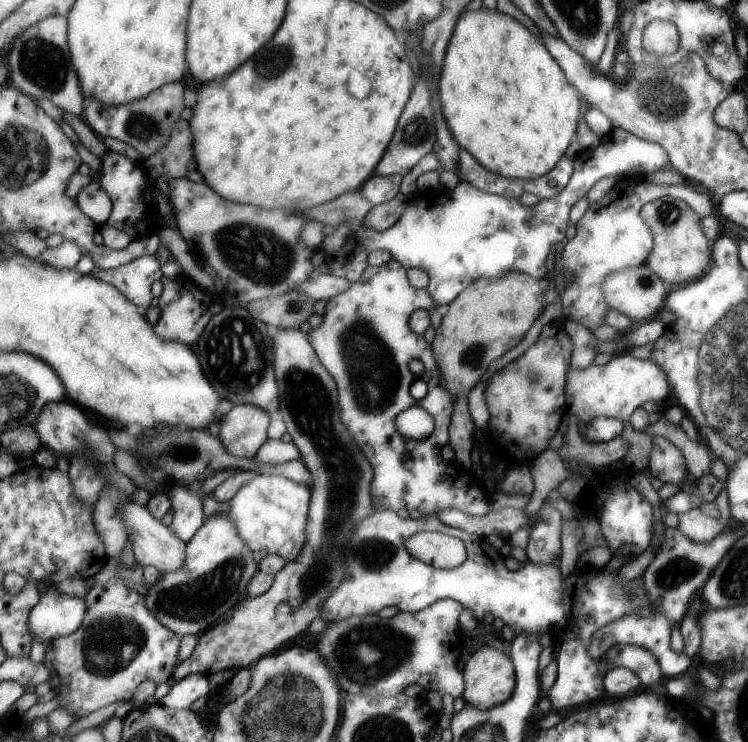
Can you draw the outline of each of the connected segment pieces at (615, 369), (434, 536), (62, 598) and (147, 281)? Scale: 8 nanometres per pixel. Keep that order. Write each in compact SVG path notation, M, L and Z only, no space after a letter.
M628 353L616 354L603 365L590 365L585 369L569 367L565 384L567 412L585 424L598 417L612 417L624 422L644 402L658 402L668 394L669 380L666 380L662 369L650 358L638 360Z
M420 531L403 543L414 558L437 569L450 570L467 560L464 542L444 533Z
M50 586L29 616L29 631L45 643L80 628L87 611L86 600L71 597Z
M142 255L116 269L102 270L95 266L90 274L119 288L142 310L148 309L152 302L150 284L163 277L154 255Z

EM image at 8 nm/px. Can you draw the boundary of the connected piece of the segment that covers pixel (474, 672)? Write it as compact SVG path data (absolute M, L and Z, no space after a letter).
M482 644L472 651L463 672L465 691L462 693L462 698L466 704L475 706L477 709L497 707L502 702L505 703L516 690L517 669L513 658L508 652L492 648L489 644L486 646Z

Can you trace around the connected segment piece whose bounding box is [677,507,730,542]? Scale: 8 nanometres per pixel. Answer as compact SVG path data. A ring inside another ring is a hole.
M694 507L686 512L686 514L680 514L677 527L693 541L710 542L723 530L726 522L730 522L726 516L715 519L702 513L699 507Z

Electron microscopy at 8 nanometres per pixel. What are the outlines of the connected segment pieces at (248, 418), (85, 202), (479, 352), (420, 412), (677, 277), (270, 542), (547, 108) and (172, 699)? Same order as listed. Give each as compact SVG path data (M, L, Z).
M247 404L235 405L219 422L220 434L218 434L218 438L232 456L253 458L257 454L258 448L269 438L268 428L272 419L273 417L260 407Z
M91 181L89 185L84 186L75 199L81 211L98 226L107 222L113 209L113 202L98 181Z
M512 271L495 279L479 278L442 309L442 323L440 328L435 330L436 335L431 346L433 355L441 368L442 385L451 394L453 404L457 402L458 395L472 391L484 378L490 366L505 352L516 347L530 332L534 322L545 308L545 293L542 289L542 282L536 277L520 271Z
M410 407L402 411L396 422L403 435L419 441L428 440L436 426L433 416L422 407Z
M662 195L646 203L646 220L650 220L654 232L658 232L658 248L653 248L646 265L668 284L686 285L700 279L710 268L714 243L704 234L701 218L685 199L678 197Z
M258 475L240 488L227 501L219 501L212 493L206 493L201 498L205 516L218 513L228 515L235 522L243 541L254 549L258 558L280 555L287 561L296 559L306 540L305 526L313 496L310 485L282 475Z
M482 6L477 10L462 11L457 24L458 28L456 26L453 28L454 34L449 40L446 58L444 58L444 68L441 68L442 74L439 74L438 81L440 100L442 100L441 109L456 142L462 148L466 148L472 156L478 156L478 160L482 160L482 164L486 164L486 168L490 168L490 172L498 172L500 176L504 174L504 176L510 176L511 179L530 178L532 180L532 178L545 175L556 166L560 156L566 152L568 144L572 142L572 136L576 132L576 124L580 118L581 92L576 90L577 86L572 86L572 82L566 80L566 74L558 66L558 62L550 56L546 46L528 28L510 15L498 11L497 8L487 9Z
M198 673L171 683L168 694L158 702L171 709L188 709L190 704L201 696L211 696L211 694L208 676Z

